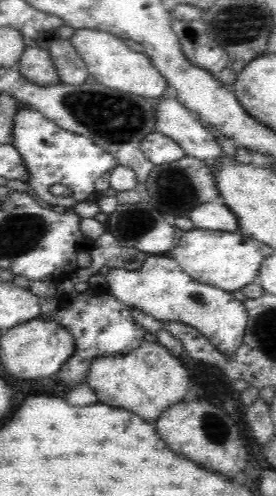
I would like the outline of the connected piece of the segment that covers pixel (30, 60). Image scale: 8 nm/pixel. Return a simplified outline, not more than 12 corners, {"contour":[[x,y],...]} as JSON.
{"contour":[[26,47],[17,64],[29,82],[61,83],[47,48]]}

